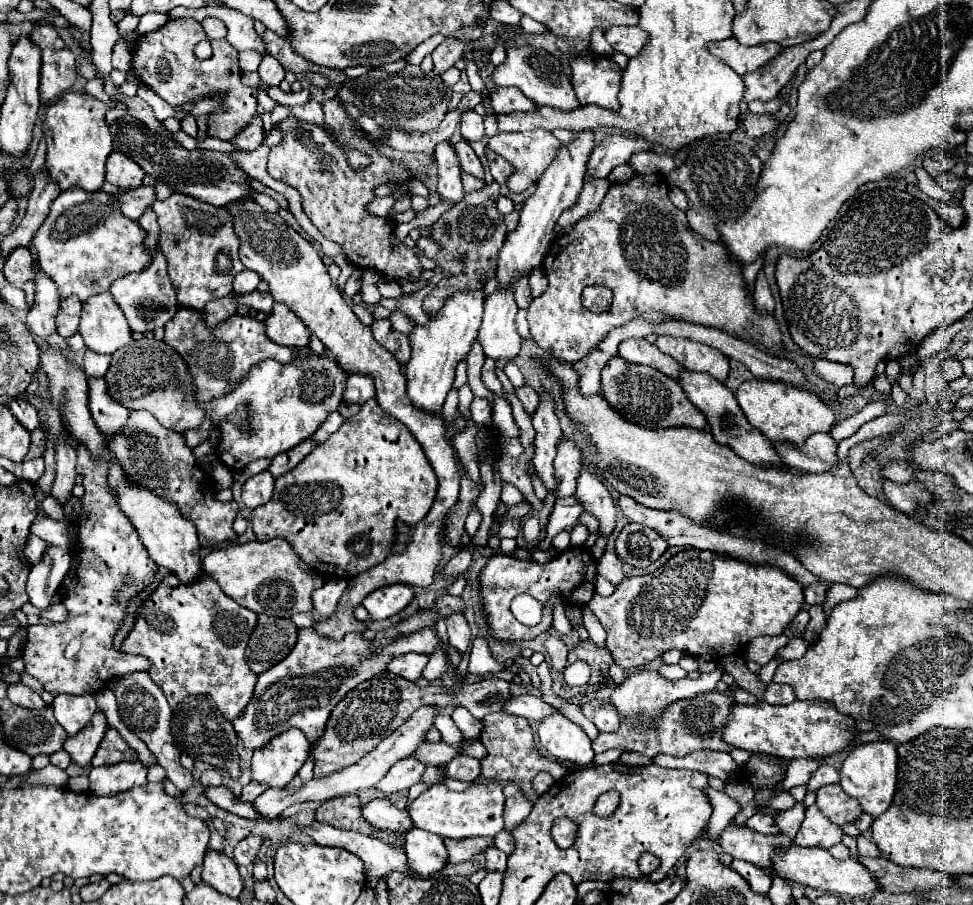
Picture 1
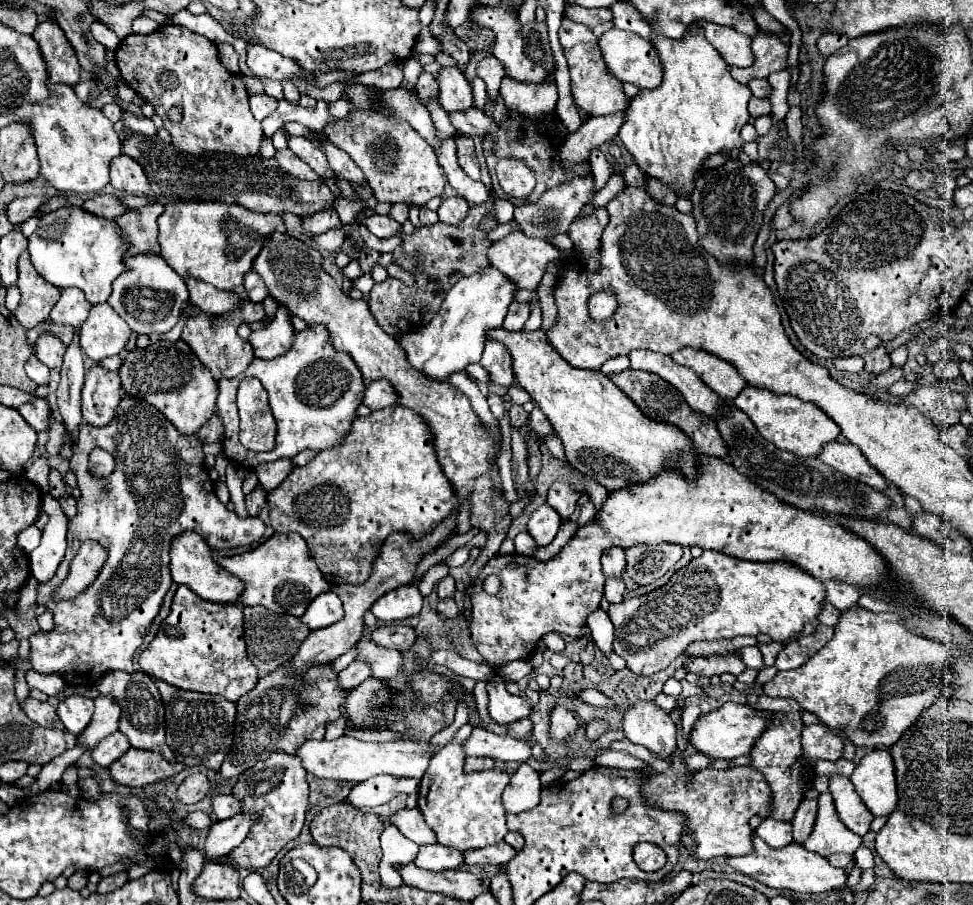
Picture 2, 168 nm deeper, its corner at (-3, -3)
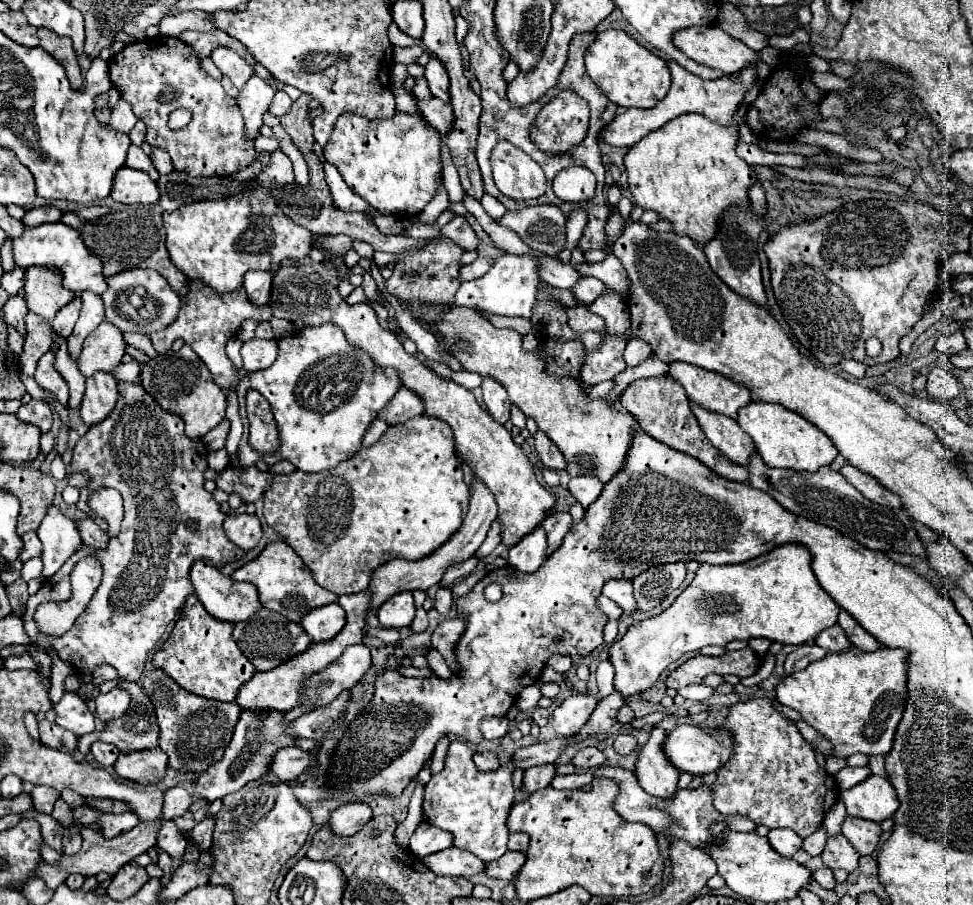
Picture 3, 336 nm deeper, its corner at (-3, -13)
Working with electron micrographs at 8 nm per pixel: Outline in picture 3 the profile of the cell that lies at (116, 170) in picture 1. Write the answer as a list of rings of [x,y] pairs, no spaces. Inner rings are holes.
[[[122,166],[114,176],[112,200],[122,204],[156,204],[160,200],[158,186],[146,172]]]

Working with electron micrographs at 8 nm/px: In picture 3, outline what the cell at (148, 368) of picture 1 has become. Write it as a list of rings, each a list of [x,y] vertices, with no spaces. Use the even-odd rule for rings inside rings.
[[[186,344],[178,352],[170,350],[144,364],[138,382],[146,388],[150,396],[154,396],[154,400],[158,400],[164,410],[182,416],[188,438],[202,438],[208,430],[224,420],[226,390],[222,390],[212,380],[212,374],[206,370],[204,362]]]

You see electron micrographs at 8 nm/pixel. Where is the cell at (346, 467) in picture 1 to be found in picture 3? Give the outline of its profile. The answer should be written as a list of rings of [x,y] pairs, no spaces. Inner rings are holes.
[[[422,414],[418,418],[410,418],[406,424],[390,426],[376,444],[372,444],[368,448],[360,448],[352,458],[340,462],[338,466],[334,466],[330,470],[322,470],[322,472],[316,472],[316,474],[306,474],[302,470],[294,470],[292,474],[274,474],[270,488],[264,492],[264,518],[266,518],[268,526],[272,526],[278,534],[282,534],[286,538],[286,542],[298,552],[298,556],[310,568],[314,580],[322,588],[326,588],[326,590],[342,596],[342,594],[364,592],[368,588],[368,582],[370,582],[370,570],[374,570],[374,566],[380,566],[382,562],[388,562],[390,558],[422,560],[428,554],[432,554],[434,550],[438,550],[462,526],[464,514],[468,510],[468,498],[470,498],[470,492],[468,492],[468,486],[464,484],[462,462],[458,460],[458,454],[456,454],[456,448],[454,448],[452,428],[446,426],[446,422],[442,422],[442,420],[434,418],[434,416]],[[314,492],[316,492],[316,504],[310,504]]]

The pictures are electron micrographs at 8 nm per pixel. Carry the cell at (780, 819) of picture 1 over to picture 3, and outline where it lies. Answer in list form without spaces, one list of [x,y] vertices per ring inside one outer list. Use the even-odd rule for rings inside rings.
[[[822,826],[820,830],[816,830],[814,834],[810,834],[810,836],[804,838],[804,846],[802,846],[802,848],[804,848],[810,856],[820,856],[822,850],[824,850],[824,846],[826,846],[826,830],[824,830],[824,826]]]

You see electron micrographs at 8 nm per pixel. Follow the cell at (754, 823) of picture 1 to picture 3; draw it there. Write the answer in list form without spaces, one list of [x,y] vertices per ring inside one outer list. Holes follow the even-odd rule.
[[[790,828],[770,830],[768,842],[784,858],[792,858],[802,848],[802,838],[794,830],[790,830]]]

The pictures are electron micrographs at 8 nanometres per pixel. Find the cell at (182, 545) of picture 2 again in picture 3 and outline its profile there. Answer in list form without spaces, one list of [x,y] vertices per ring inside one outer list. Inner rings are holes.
[[[198,560],[192,566],[190,580],[194,584],[198,600],[218,620],[226,620],[226,622],[234,622],[236,624],[236,622],[248,620],[250,616],[254,616],[262,608],[260,598],[258,598],[258,590],[256,590],[254,584],[250,584],[250,582],[236,582],[230,576],[224,576],[216,566],[210,566],[206,560]]]

